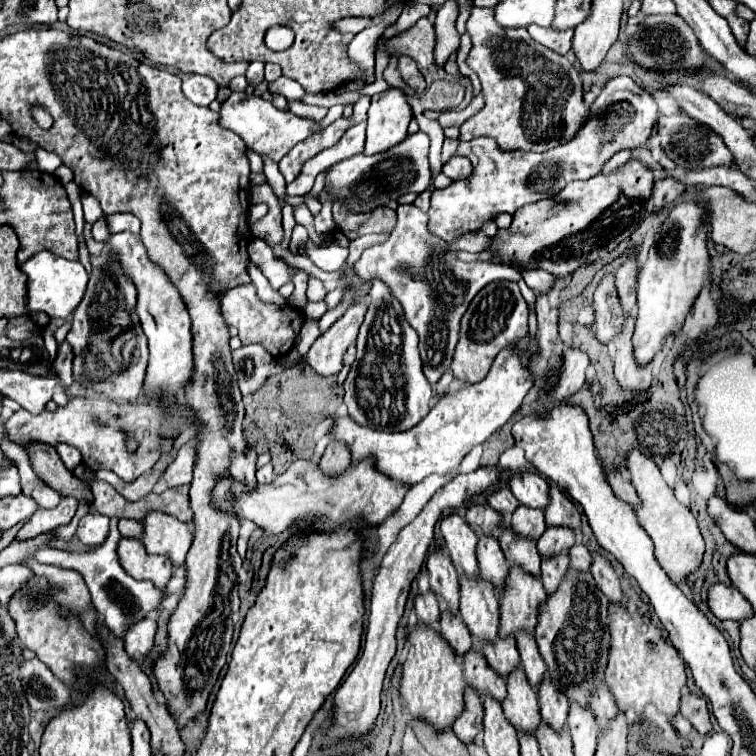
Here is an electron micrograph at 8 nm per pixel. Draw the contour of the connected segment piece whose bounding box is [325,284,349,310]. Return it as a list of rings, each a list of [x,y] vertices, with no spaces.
[[[343,284],[343,286],[337,286],[335,290],[331,290],[327,296],[325,296],[325,302],[327,302],[327,306],[329,306],[329,310],[331,308],[335,308],[339,302],[341,302],[341,298],[343,298],[343,294],[347,292],[347,284]]]

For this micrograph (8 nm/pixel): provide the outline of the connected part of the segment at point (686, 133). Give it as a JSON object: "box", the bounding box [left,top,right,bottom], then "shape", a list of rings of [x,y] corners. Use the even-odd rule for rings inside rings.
{"box":[657,114,733,170],"shape":[[[675,114],[675,116],[667,116],[667,118],[659,118],[657,134],[661,136],[661,148],[665,150],[665,154],[681,168],[703,170],[703,168],[733,162],[733,156],[727,150],[727,146],[723,146],[723,140],[713,130],[709,130],[707,126],[701,126],[699,122],[695,122],[687,114]]]}

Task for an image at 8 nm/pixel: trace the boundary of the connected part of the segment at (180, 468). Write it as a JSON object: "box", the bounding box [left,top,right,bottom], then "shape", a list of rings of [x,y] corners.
{"box":[165,440,197,488],"shape":[[[189,440],[179,450],[175,462],[165,470],[165,482],[169,488],[191,482],[191,472],[193,472],[193,464],[195,464],[195,450],[197,450],[197,440]]]}

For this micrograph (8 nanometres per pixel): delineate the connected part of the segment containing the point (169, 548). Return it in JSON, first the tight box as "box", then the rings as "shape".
{"box":[141,510,193,566],"shape":[[[157,510],[147,512],[141,524],[141,542],[145,544],[149,554],[163,554],[173,562],[173,566],[185,564],[185,556],[193,540],[189,524],[183,524],[175,516],[167,516]]]}

